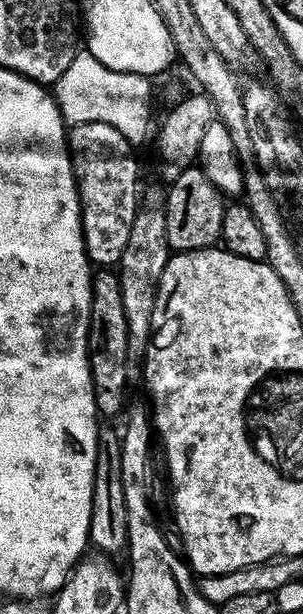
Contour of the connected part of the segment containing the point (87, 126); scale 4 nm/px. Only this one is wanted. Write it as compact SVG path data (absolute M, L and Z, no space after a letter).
M83 122L68 129L67 147L69 157L73 159L73 173L77 175L77 193L81 195L81 232L85 236L85 253L89 256L89 263L93 266L117 266L139 209L134 145L129 144L127 138L115 130L115 126L107 126L107 122Z

